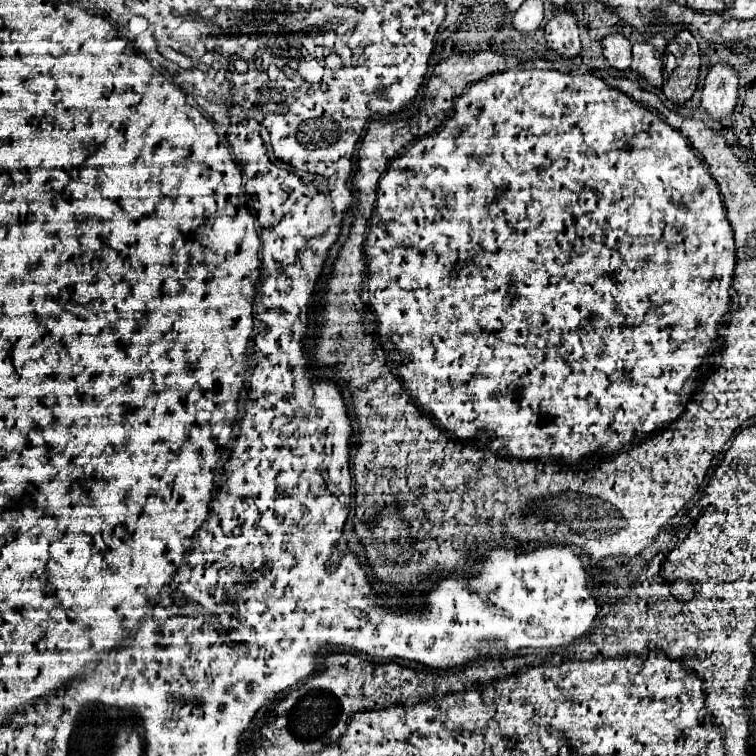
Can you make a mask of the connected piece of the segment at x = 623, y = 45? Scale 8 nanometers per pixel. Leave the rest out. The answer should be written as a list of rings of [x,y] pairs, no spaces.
[[[607,35],[603,41],[603,55],[617,71],[627,71],[631,65],[631,43],[623,35]]]

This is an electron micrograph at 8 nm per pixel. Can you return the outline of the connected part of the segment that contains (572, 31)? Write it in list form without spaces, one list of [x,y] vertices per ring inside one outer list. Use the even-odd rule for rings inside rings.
[[[557,9],[555,17],[545,25],[545,39],[547,45],[563,59],[577,57],[581,51],[581,41],[575,15],[565,9]]]

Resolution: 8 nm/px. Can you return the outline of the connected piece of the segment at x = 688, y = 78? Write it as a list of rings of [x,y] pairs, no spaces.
[[[681,31],[669,43],[667,51],[675,57],[677,65],[673,71],[663,71],[665,77],[663,93],[673,105],[685,105],[693,97],[699,81],[699,67],[701,67],[699,47],[689,31]]]

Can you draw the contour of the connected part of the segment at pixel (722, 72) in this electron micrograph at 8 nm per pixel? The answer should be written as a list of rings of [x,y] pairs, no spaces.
[[[715,65],[701,93],[701,107],[713,121],[729,117],[737,105],[737,73],[729,65]]]

